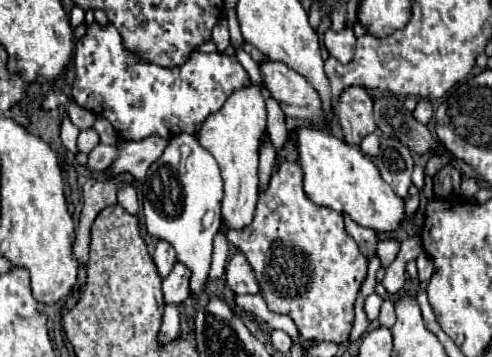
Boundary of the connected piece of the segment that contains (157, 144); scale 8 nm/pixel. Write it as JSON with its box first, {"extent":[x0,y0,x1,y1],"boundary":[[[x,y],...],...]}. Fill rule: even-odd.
{"extent":[109,136,167,178],"boundary":[[[149,136],[141,142],[123,142],[117,144],[117,158],[113,166],[109,166],[111,176],[119,176],[123,172],[133,174],[133,178],[145,178],[147,168],[163,154],[167,140],[159,136]]]}

